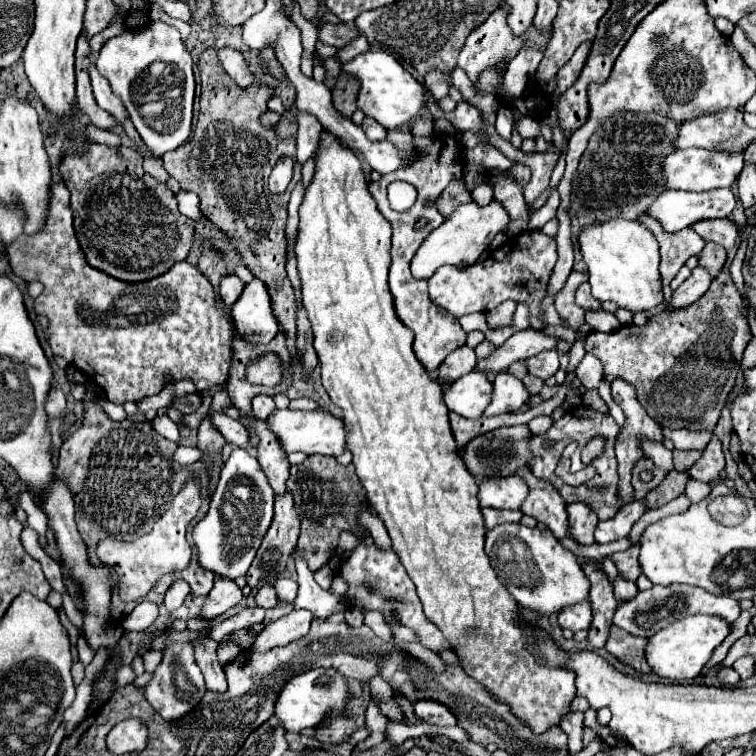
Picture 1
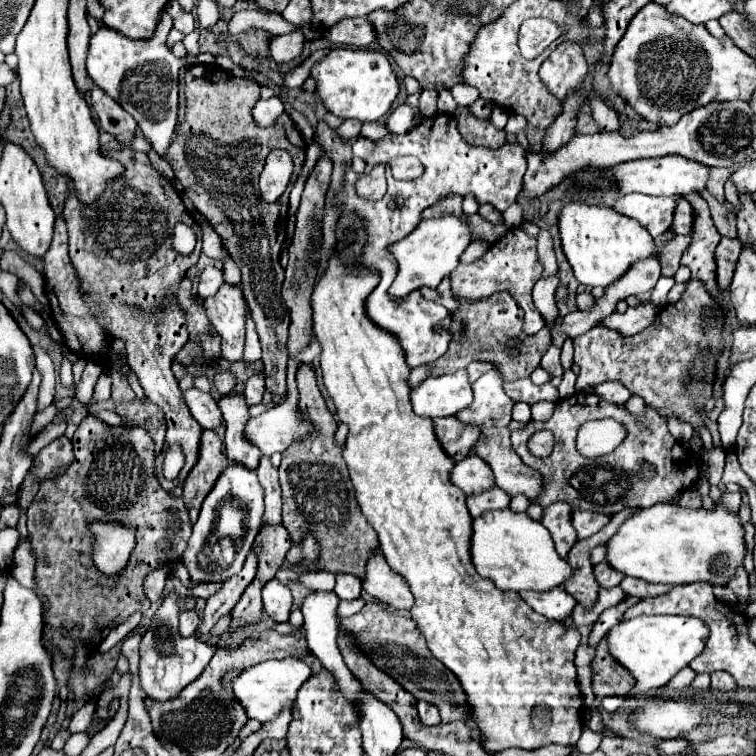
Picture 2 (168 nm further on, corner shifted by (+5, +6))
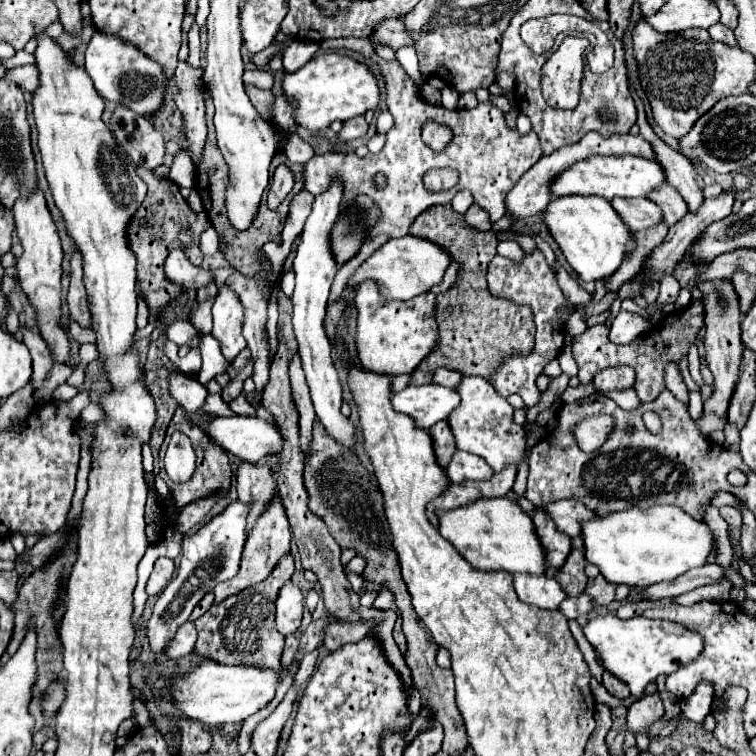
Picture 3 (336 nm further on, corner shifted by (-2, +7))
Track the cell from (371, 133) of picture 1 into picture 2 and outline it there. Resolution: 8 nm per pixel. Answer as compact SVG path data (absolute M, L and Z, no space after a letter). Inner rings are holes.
M344 120L344 124L338 128L338 134L344 140L350 140L350 138L358 138L360 130L362 130L362 122L360 120Z

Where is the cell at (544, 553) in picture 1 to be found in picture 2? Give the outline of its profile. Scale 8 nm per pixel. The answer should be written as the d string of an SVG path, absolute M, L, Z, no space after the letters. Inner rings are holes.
M490 510L474 520L472 536L472 562L480 576L490 578L498 590L536 590L546 592L562 586L570 576L570 564L554 552L550 532L528 514L516 514L512 510Z

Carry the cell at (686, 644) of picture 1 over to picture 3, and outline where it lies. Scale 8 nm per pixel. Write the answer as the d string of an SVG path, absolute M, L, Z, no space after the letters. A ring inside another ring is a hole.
M599 615L599 617L593 617L581 631L587 637L587 641L593 645L603 669L609 671L611 675L615 675L617 679L621 679L623 683L627 683L631 689L631 695L635 695L635 697L641 697L647 683L655 681L659 675L663 675L663 673L671 675L681 665L693 661L701 653L701 645L703 645L703 639L697 633L687 631L681 625L669 623L669 621L653 621L647 617L633 617L633 619L623 621L623 619L617 619L617 615Z

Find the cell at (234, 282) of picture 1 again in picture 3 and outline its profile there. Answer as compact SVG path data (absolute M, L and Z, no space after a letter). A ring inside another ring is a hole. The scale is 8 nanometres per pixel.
M173 249L165 259L165 277L185 289L199 289L213 279L207 269L191 265L181 249Z

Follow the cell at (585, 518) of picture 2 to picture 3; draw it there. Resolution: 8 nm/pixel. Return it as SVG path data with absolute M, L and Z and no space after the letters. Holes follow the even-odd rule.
M565 499L565 501L557 501L557 503L547 503L547 505L541 507L541 509L545 509L545 513L551 515L555 527L557 527L561 533L569 535L569 537L577 537L577 535L581 535L581 523L583 523L583 521L589 521L589 519L595 517L593 511L589 511L583 503L577 503L575 499Z

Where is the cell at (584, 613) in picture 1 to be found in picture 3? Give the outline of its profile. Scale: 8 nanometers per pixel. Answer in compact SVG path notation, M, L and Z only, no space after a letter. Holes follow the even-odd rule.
M513 575L513 587L523 603L541 609L555 609L567 597L555 579L545 575Z

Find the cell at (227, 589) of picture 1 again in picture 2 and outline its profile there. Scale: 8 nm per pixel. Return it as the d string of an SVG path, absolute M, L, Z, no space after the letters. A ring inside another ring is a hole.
M196 610L182 612L180 614L180 634L182 636L192 636L196 632L196 628L198 628L198 620L200 620L200 616L198 616Z

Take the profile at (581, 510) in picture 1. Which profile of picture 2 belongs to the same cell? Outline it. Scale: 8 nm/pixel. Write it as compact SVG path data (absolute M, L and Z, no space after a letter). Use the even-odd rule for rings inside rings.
M550 504L546 510L544 510L544 518L542 518L542 524L548 528L552 540L554 540L554 546L556 546L556 552L566 558L566 554L570 552L570 548L576 544L578 540L578 534L574 532L574 526L570 526L570 504Z

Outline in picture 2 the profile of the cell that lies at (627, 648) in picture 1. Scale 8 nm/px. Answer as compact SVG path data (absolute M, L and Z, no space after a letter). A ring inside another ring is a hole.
M606 638L600 640L591 667L593 693L597 697L604 697L612 692L614 694L628 694L634 688L634 676L630 676L630 672L626 672L626 668L622 668L610 656L610 652L606 648ZM620 678L626 678L626 680L620 680Z

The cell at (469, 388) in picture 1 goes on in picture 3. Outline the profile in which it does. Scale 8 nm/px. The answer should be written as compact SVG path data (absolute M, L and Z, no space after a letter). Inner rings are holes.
M421 385L405 387L401 393L391 397L391 405L397 413L409 415L417 427L429 429L437 421L447 419L447 415L459 405L459 393L441 385Z

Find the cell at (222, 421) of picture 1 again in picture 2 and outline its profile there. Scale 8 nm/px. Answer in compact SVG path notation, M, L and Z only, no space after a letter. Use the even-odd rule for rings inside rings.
M190 388L190 390L184 390L184 398L192 416L202 428L216 430L222 426L222 412L218 408L218 402L210 394Z

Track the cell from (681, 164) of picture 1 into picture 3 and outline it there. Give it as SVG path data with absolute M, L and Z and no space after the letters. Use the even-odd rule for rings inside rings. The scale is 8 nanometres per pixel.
M593 155L593 159L583 159L581 163L573 163L573 167L567 167L565 171L561 171L561 175L557 175L557 179L553 179L553 187L551 195L599 195L605 199L613 199L613 197L645 197L647 193L651 193L653 189L657 189L661 183L665 181L665 173L661 169L661 165L657 161L649 161L649 159L641 159L635 155Z

